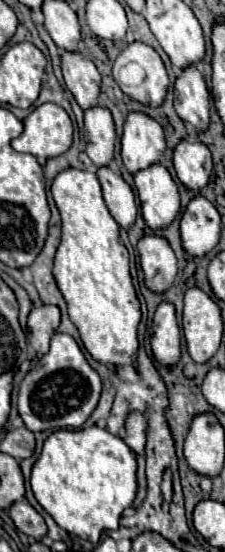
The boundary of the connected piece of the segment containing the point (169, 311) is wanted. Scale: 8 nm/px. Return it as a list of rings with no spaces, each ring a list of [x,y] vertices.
[[[162,301],[152,321],[152,353],[164,365],[174,365],[180,357],[180,329],[176,307]]]

